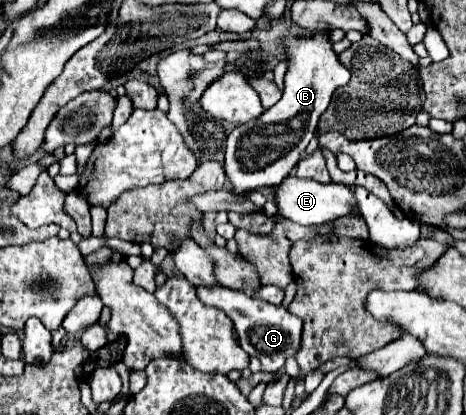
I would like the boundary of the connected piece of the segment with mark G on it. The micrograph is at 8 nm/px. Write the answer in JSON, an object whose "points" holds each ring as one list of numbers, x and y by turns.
{"points":[[200,285,196,287,196,295,204,305,222,309,234,323,234,329,240,337,240,347,248,353,260,359,262,371,272,373,278,371,284,365,284,359,290,355,296,355,300,347,300,331,302,323,298,317,288,313,284,307,276,307,272,303,266,303,262,299,254,299,246,295,244,291,236,291,224,285]]}

